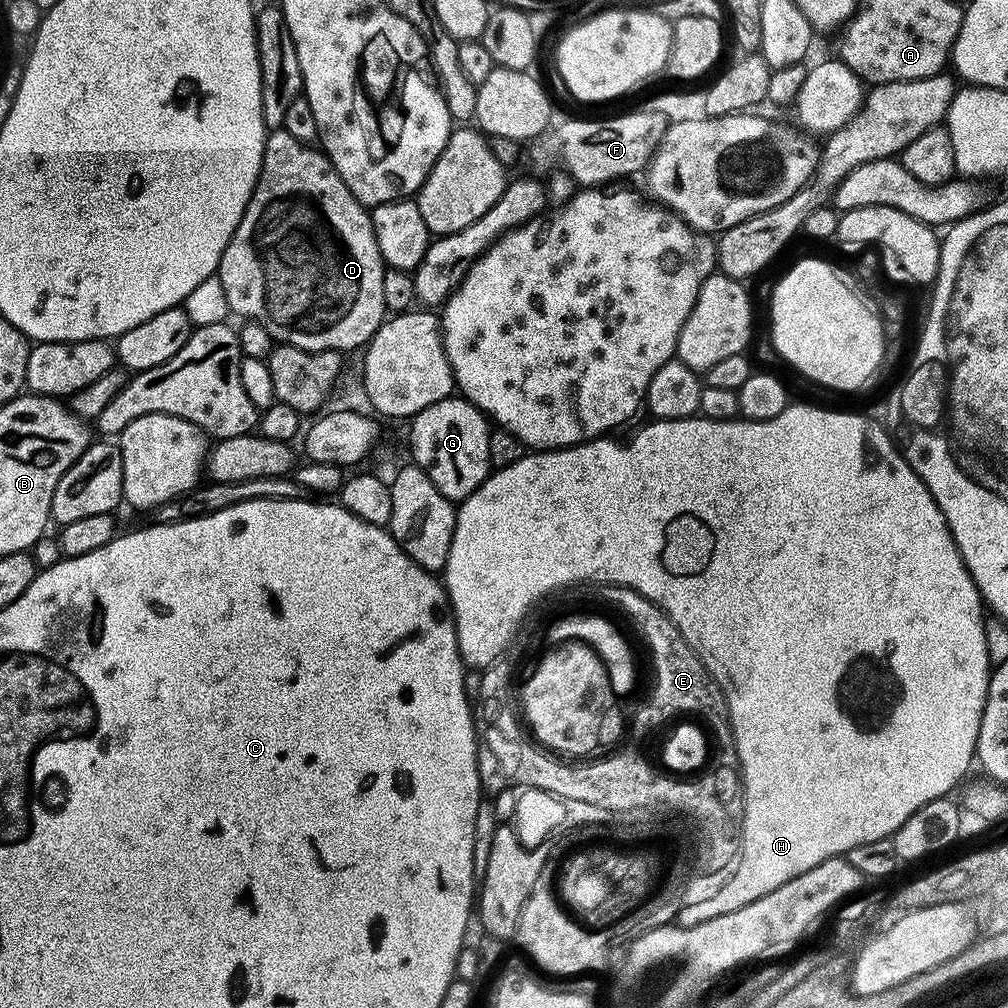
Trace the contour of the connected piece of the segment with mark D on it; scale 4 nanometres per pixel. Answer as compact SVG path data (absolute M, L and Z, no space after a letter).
M283 130L269 131L266 138L262 170L258 174L256 189L252 191L252 197L248 203L248 208L258 208L258 206L262 208L258 216L251 217L247 213L244 215L244 224L252 226L252 229L247 232L247 227L241 226L233 234L232 241L228 243L220 259L218 275L222 282L222 290L226 290L229 313L236 315L237 312L238 315L245 316L248 320L257 320L273 336L273 341L298 346L302 350L311 352L334 350L341 354L348 354L351 348L363 349L386 319L384 295L382 294L382 278L386 265L378 250L378 238L374 238L374 226L369 209L360 204L358 198L354 198L354 194L350 194L350 186L346 186L346 182L342 182L338 170L334 170L334 166L319 147L298 142L294 138L294 134Z

